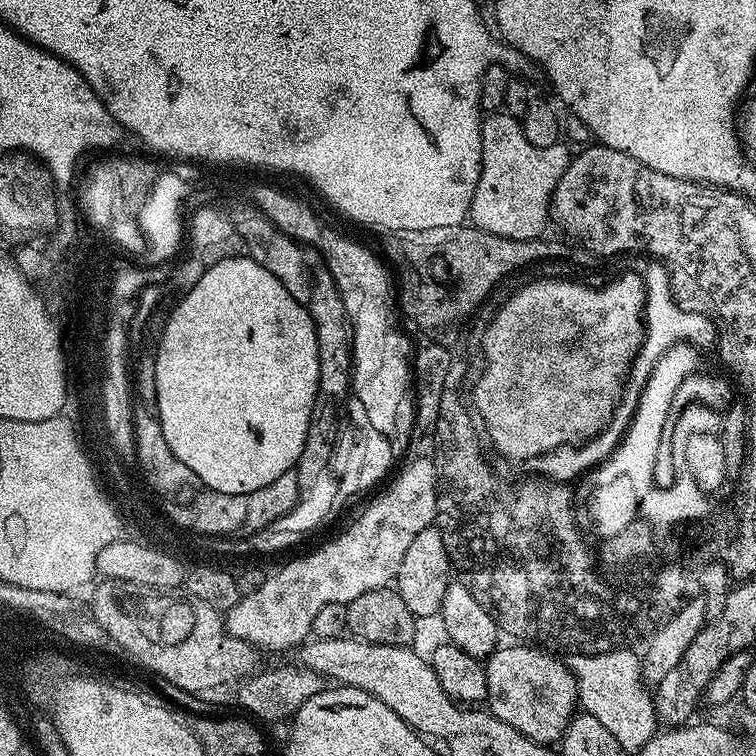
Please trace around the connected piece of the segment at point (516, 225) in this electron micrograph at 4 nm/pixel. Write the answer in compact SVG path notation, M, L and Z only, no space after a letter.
M507 110L492 112L480 122L482 162L478 186L468 211L471 223L490 234L532 236L540 231L547 200L570 166L567 143L554 146L530 146L523 123Z

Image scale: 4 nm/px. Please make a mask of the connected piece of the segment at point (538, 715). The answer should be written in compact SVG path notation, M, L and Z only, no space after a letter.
M526 645L500 646L487 657L484 664L488 687L486 708L506 722L506 726L526 734L526 738L552 746L563 741L568 723L577 715L576 676L551 652L535 649L534 656L530 652Z

